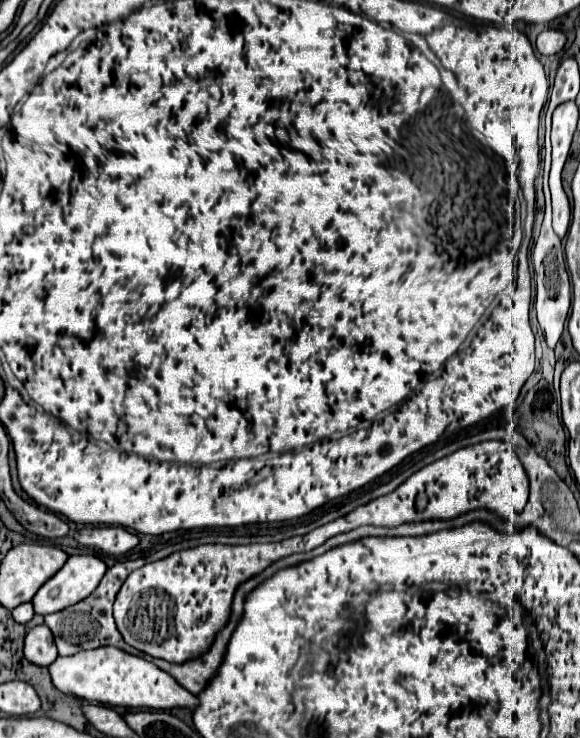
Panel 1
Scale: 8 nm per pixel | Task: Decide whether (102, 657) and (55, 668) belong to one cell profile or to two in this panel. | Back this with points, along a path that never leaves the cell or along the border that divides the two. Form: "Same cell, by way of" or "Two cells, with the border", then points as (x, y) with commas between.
Same cell, by way of (79, 664)

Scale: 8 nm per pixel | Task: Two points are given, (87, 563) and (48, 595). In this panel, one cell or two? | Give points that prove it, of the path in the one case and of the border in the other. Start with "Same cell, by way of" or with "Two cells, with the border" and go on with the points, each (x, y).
Same cell, by way of (52, 605)

